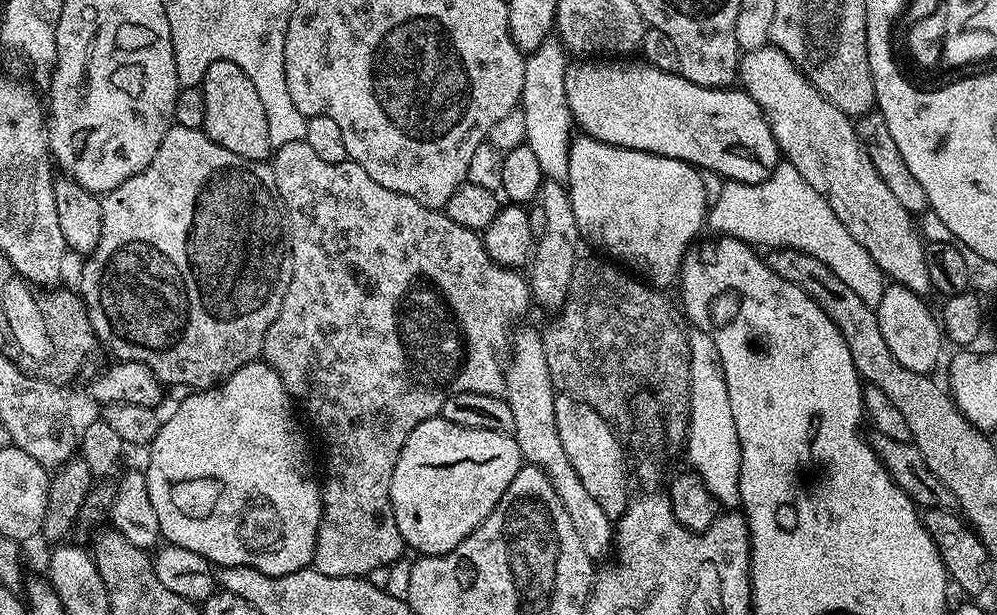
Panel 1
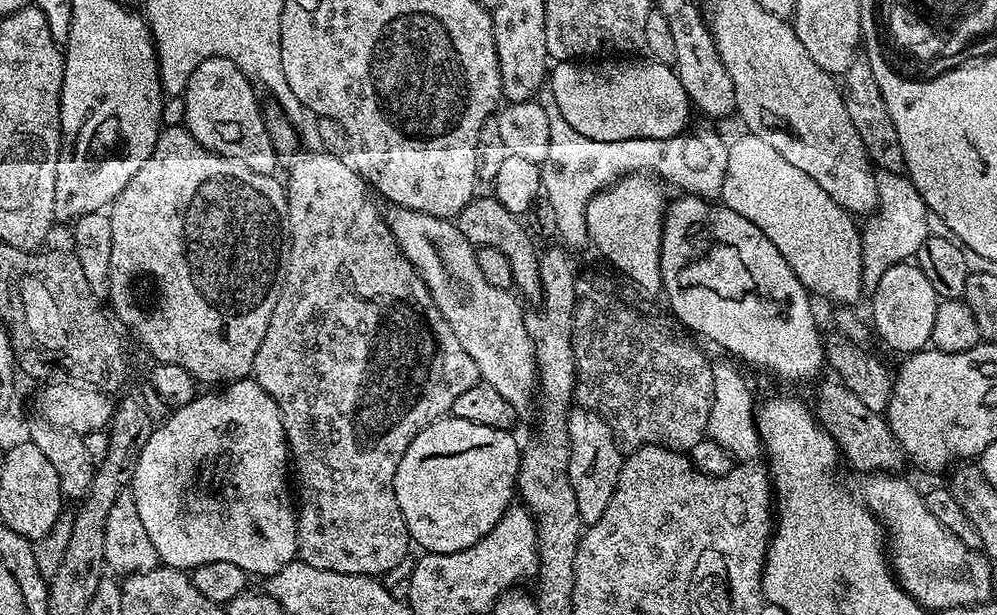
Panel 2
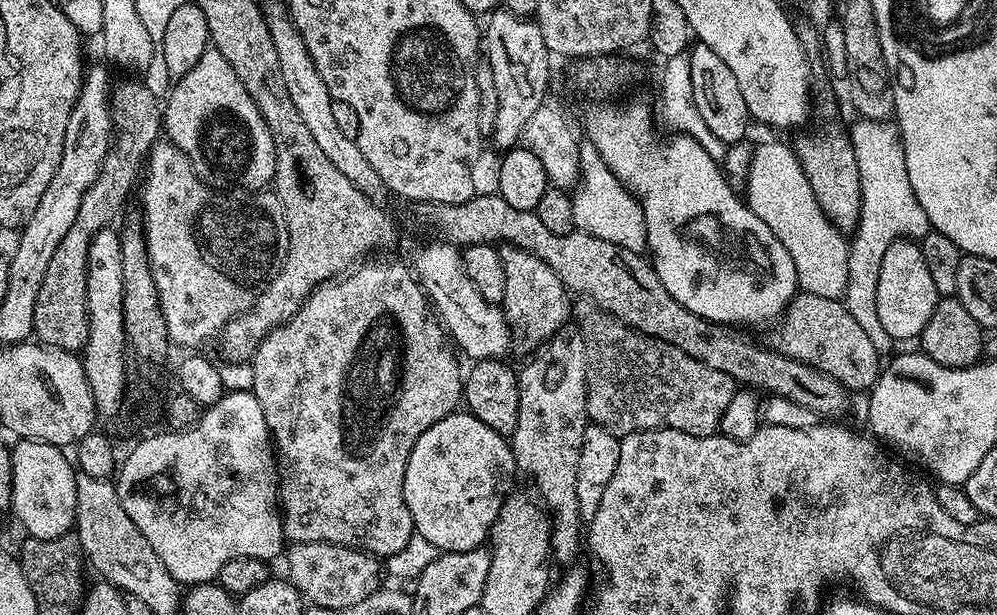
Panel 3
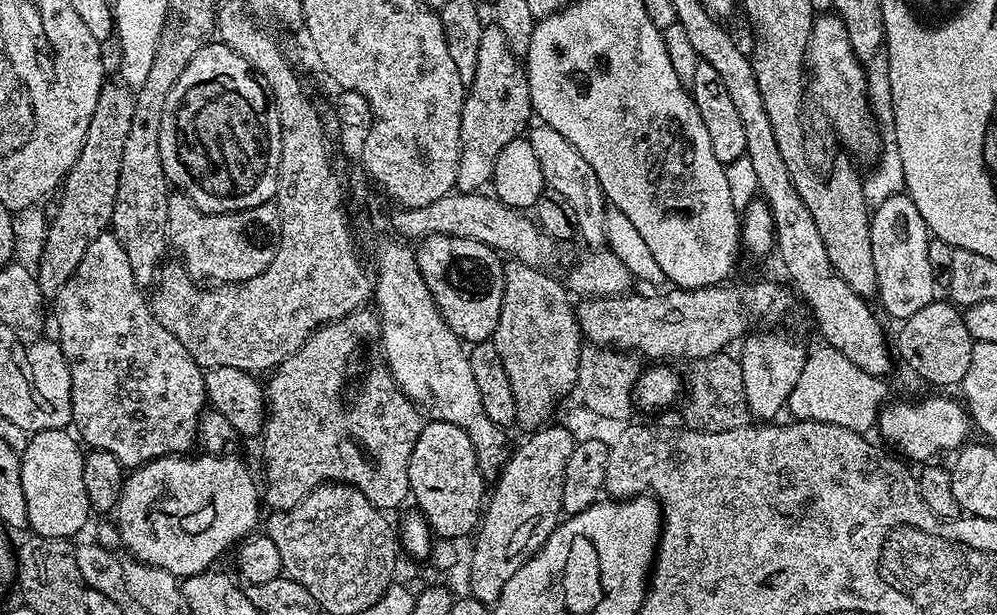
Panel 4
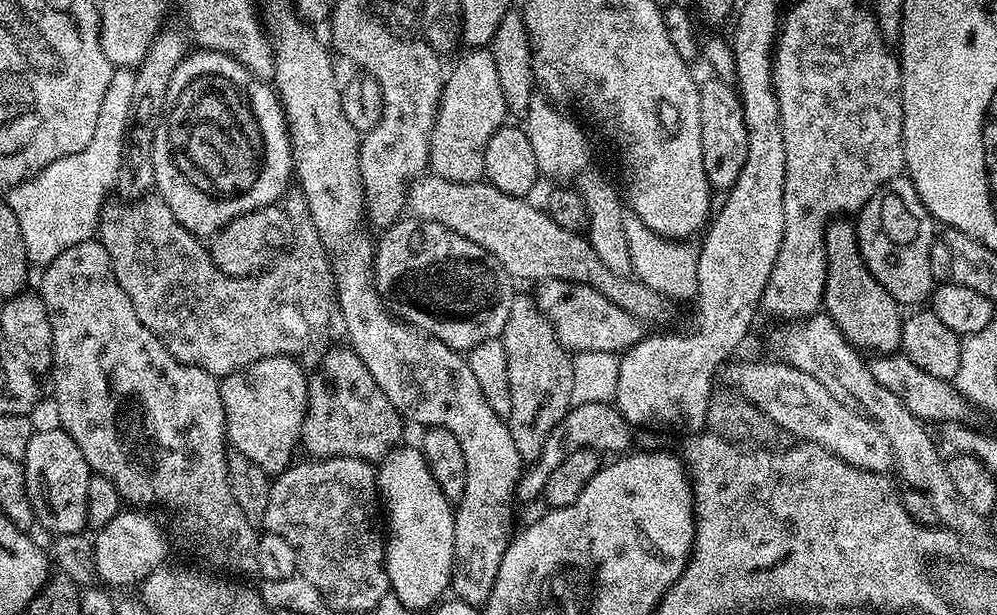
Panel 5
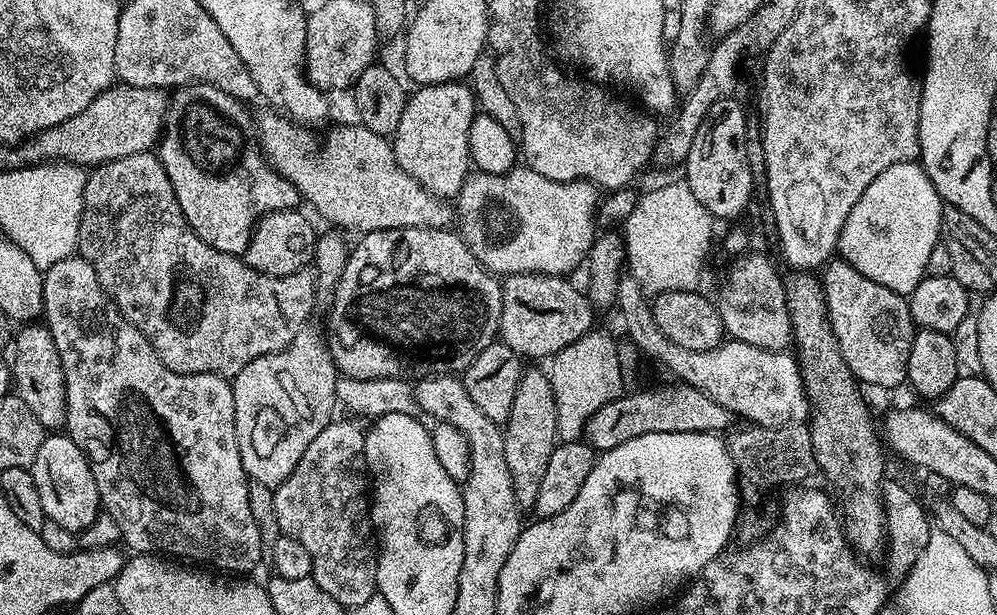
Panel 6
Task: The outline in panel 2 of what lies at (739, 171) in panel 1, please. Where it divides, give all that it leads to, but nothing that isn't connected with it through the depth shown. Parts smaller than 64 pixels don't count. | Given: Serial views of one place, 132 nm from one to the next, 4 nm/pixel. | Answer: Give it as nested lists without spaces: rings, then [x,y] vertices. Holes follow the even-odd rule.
[[[640,58],[553,63],[550,68],[550,99],[558,106],[564,121],[578,130],[578,134],[598,142],[617,144],[623,140],[665,140],[681,135],[694,113],[694,105],[679,75],[655,58],[636,59]]]

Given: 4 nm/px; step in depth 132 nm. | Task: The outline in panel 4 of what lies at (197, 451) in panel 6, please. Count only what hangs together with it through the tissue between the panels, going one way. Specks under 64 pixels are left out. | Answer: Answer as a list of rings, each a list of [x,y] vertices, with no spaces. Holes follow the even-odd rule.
[[[111,231],[98,234],[98,238],[90,242],[86,254],[82,257],[82,262],[78,262],[78,270],[74,270],[66,286],[62,286],[62,290],[54,298],[54,304],[56,304],[57,332],[55,335],[58,337],[62,354],[70,366],[70,382],[72,383],[70,398],[72,399],[72,424],[75,435],[85,445],[88,443],[89,449],[97,448],[106,450],[106,454],[114,454],[114,458],[118,458],[118,462],[128,470],[141,468],[143,464],[148,464],[151,460],[157,460],[163,456],[191,453],[192,443],[194,446],[198,440],[199,420],[201,414],[205,412],[208,398],[208,391],[204,385],[205,369],[196,364],[194,358],[188,356],[186,346],[182,346],[182,342],[178,342],[178,338],[174,338],[174,334],[170,334],[170,330],[166,330],[166,326],[162,326],[154,318],[149,301],[146,299],[145,289],[140,288],[138,282],[134,282],[134,270],[130,270],[126,250],[122,250],[122,242],[118,242],[118,238],[113,236]]]

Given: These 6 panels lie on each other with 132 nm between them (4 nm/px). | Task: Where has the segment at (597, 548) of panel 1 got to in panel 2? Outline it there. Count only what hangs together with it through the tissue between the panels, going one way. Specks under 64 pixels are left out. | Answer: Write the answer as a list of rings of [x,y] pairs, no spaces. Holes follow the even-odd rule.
[[[397,206],[387,209],[386,219],[406,258],[426,282],[438,310],[442,310],[442,318],[450,322],[454,338],[458,338],[462,350],[474,358],[481,381],[494,386],[517,410],[531,404],[533,407],[538,392],[536,346],[524,325],[526,312],[520,309],[521,301],[509,289],[486,282],[478,267],[476,248],[451,219],[443,220]]]

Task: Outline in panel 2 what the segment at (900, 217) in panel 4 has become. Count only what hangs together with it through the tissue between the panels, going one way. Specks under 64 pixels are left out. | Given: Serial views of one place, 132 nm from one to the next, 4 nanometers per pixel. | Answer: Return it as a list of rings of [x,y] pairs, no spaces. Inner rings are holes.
[[[905,262],[890,266],[877,288],[870,292],[872,320],[876,334],[899,354],[923,352],[932,342],[934,316],[938,314],[941,299],[936,295],[930,278],[921,270],[919,263]]]

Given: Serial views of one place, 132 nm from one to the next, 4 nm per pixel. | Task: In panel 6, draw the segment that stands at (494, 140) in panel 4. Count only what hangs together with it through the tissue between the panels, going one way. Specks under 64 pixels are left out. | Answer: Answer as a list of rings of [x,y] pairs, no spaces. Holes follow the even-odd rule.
[[[464,82],[425,84],[415,91],[409,95],[402,110],[402,122],[398,122],[398,130],[390,140],[396,161],[431,196],[455,198],[470,175],[468,143],[470,124],[478,114],[476,95]]]

